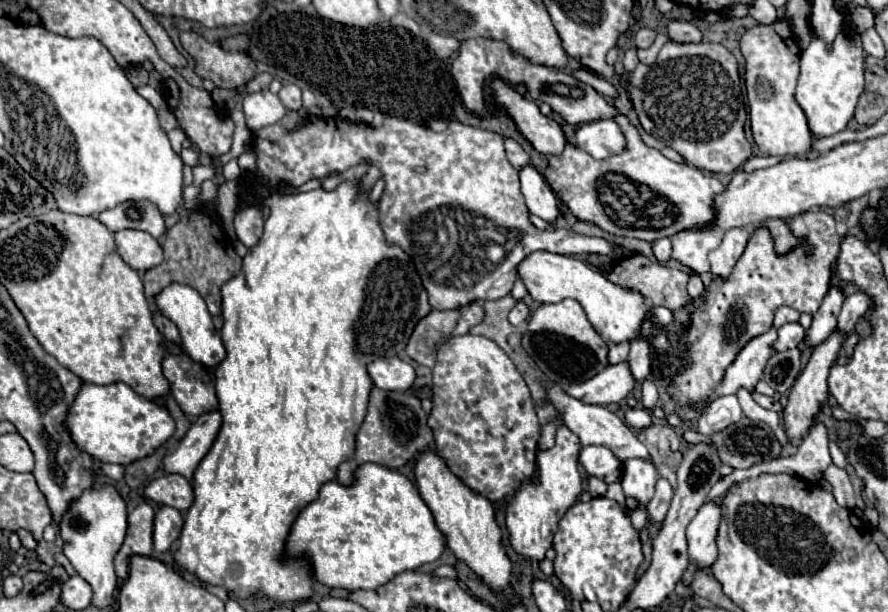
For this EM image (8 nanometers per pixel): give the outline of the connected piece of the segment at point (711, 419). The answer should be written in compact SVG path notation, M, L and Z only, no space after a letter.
M727 395L711 403L711 407L699 417L697 429L699 433L705 433L705 435L717 433L717 431L723 431L727 425L737 423L741 417L743 417L743 411L741 411L737 397Z

